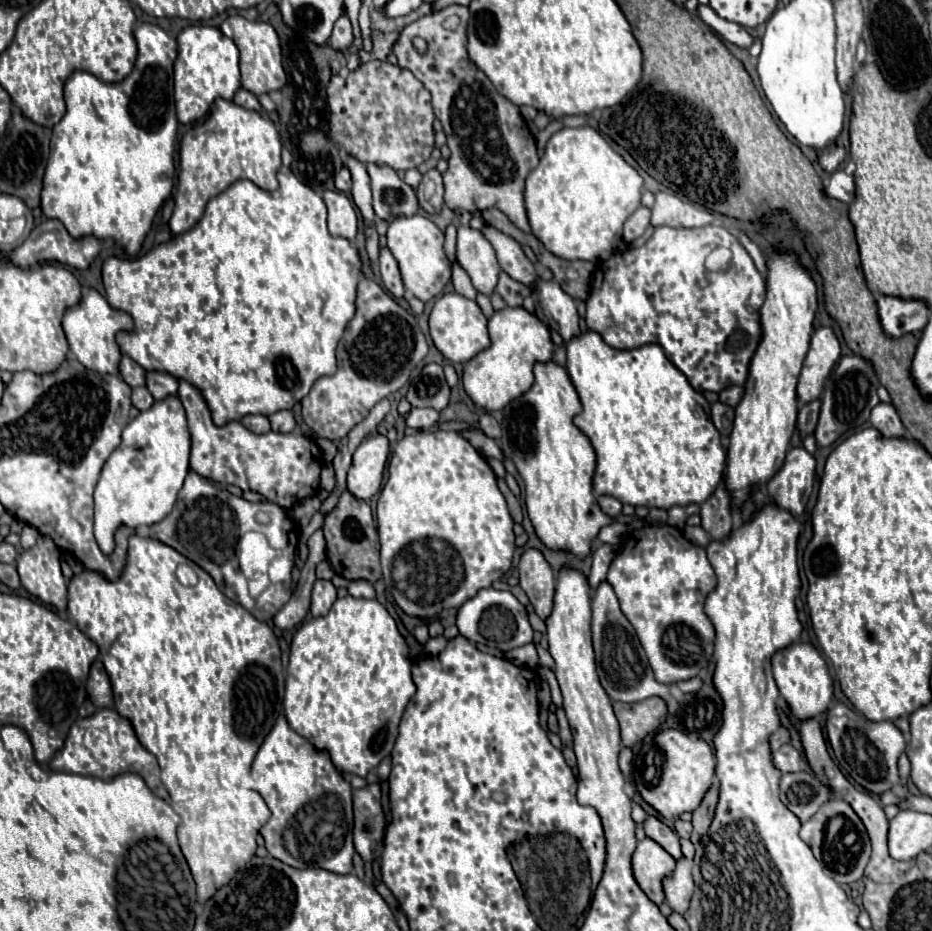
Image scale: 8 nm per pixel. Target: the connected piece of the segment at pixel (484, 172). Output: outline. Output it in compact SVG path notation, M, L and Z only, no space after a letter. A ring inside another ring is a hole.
M448 5L440 11L434 11L430 15L424 15L422 19L414 21L408 25L402 33L398 43L394 45L394 55L398 57L398 65L402 69L408 69L432 95L432 107L434 115L440 119L444 133L448 137L448 147L450 147L450 159L448 159L448 171L442 175L444 177L444 203L446 207L454 209L464 209L464 211L474 211L474 209L488 209L488 207L498 207L502 213L510 217L510 221L524 233L530 233L530 225L526 219L526 209L524 209L524 179L526 175L538 165L538 149L534 135L530 133L526 121L522 119L518 107L510 103L506 97L502 97L492 81L468 59L466 53L466 23L468 23L468 9L462 5ZM456 15L460 19L456 29L446 29L444 23L448 17ZM414 37L422 37L428 43L428 51L420 55L416 47L412 45Z

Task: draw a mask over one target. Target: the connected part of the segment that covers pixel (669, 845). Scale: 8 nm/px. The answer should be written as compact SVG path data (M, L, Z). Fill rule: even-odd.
M648 817L644 821L644 831L650 839L654 839L658 845L662 845L676 861L682 859L682 851L680 851L680 837L668 827L664 825L660 819L656 817Z

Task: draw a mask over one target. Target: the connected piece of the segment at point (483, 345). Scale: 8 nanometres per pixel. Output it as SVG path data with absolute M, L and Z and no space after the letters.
M458 293L442 295L434 303L434 309L430 313L430 333L440 353L454 363L468 363L470 359L474 359L478 353L486 351L492 345L488 335L488 319L484 317L482 309L478 307L476 301L466 299Z

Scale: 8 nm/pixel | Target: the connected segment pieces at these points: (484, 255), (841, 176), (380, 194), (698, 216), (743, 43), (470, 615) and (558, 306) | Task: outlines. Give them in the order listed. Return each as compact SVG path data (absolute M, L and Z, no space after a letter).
M468 225L458 227L456 259L470 275L476 291L482 295L492 295L498 283L500 267L492 245L484 239L480 231L470 229Z
M844 171L832 173L832 177L830 177L828 185L826 185L826 195L834 197L838 201L844 201L844 203L852 203L854 197L856 197L854 177L844 173Z
M366 163L368 175L372 179L374 211L380 219L394 219L398 215L414 215L418 211L416 191L410 189L392 167Z
M656 193L656 201L652 207L652 225L668 225L668 227L704 227L714 221L714 215L692 201L684 201L670 193Z
M700 5L698 7L698 13L700 13L700 19L706 23L706 25L710 25L714 31L718 31L724 39L728 39L730 43L734 43L734 45L738 45L738 47L742 47L742 49L750 49L752 45L754 45L754 41L756 41L756 37L754 35L750 35L744 27L740 27L738 23L730 23L730 21L726 21L726 19L720 19L708 5L704 7L704 5Z
M482 589L478 591L476 597L468 599L460 609L456 617L456 627L462 637L492 647L500 651L510 651L514 647L532 643L532 627L526 615L526 609L520 605L520 601L510 593L510 591L500 591L500 589Z
M538 279L536 297L542 305L544 319L550 323L552 331L560 333L566 343L580 335L580 317L576 311L576 303L560 289L558 283Z

